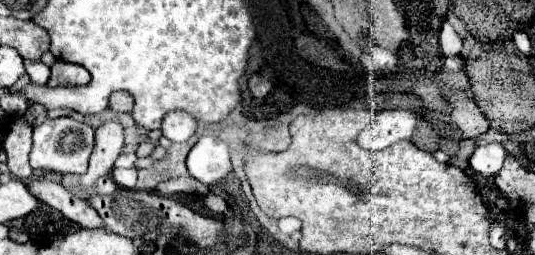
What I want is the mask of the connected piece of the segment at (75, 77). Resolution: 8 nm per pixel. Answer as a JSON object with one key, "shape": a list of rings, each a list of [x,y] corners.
{"shape":[[[56,60],[52,66],[52,76],[48,80],[50,88],[56,86],[84,86],[90,82],[90,74],[86,68],[78,64],[70,64],[64,60]]]}

